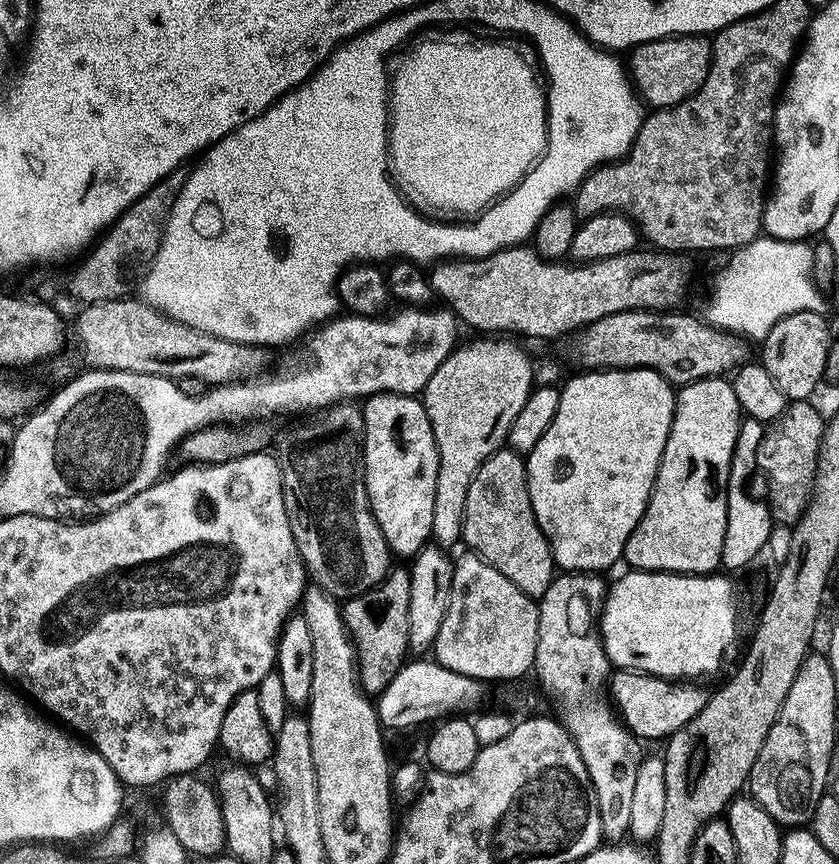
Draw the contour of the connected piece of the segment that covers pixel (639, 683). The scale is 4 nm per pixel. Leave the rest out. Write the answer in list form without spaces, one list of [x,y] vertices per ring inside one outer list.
[[[627,670],[617,671],[613,675],[610,681],[610,696],[624,727],[644,742],[664,742],[675,736],[687,724],[694,722],[698,714],[702,714],[710,699],[709,693],[704,693],[695,683],[673,682],[663,680],[660,676],[647,676],[645,672]]]

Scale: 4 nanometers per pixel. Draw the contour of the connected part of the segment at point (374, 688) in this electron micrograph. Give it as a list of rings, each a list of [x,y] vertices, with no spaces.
[[[396,566],[383,582],[369,592],[353,595],[343,601],[344,624],[355,643],[357,661],[376,656],[376,670],[366,670],[366,676],[360,676],[360,687],[369,697],[379,697],[380,693],[386,691],[409,659],[411,585],[411,571],[407,567]]]

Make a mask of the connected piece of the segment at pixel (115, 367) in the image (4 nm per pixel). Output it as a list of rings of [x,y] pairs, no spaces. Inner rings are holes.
[[[112,300],[110,303],[89,305],[80,310],[82,312],[76,322],[76,332],[86,356],[87,367],[95,371],[167,376],[177,382],[183,381],[185,376],[188,380],[201,380],[207,386],[252,382],[269,371],[267,347],[208,336],[171,320],[147,302],[137,300]]]

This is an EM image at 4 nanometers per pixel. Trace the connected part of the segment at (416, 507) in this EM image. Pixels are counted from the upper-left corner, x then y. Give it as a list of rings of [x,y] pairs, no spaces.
[[[381,394],[373,396],[367,401],[368,405],[363,405],[364,413],[364,438],[362,441],[362,471],[364,474],[364,484],[368,488],[368,497],[374,518],[386,538],[388,547],[392,549],[397,557],[408,556],[414,558],[423,548],[429,547],[432,540],[432,531],[434,530],[434,498],[438,494],[438,466],[440,465],[440,455],[438,454],[438,442],[434,438],[432,423],[428,417],[428,411],[425,410],[423,403],[419,399],[410,396],[394,396],[391,394]]]

